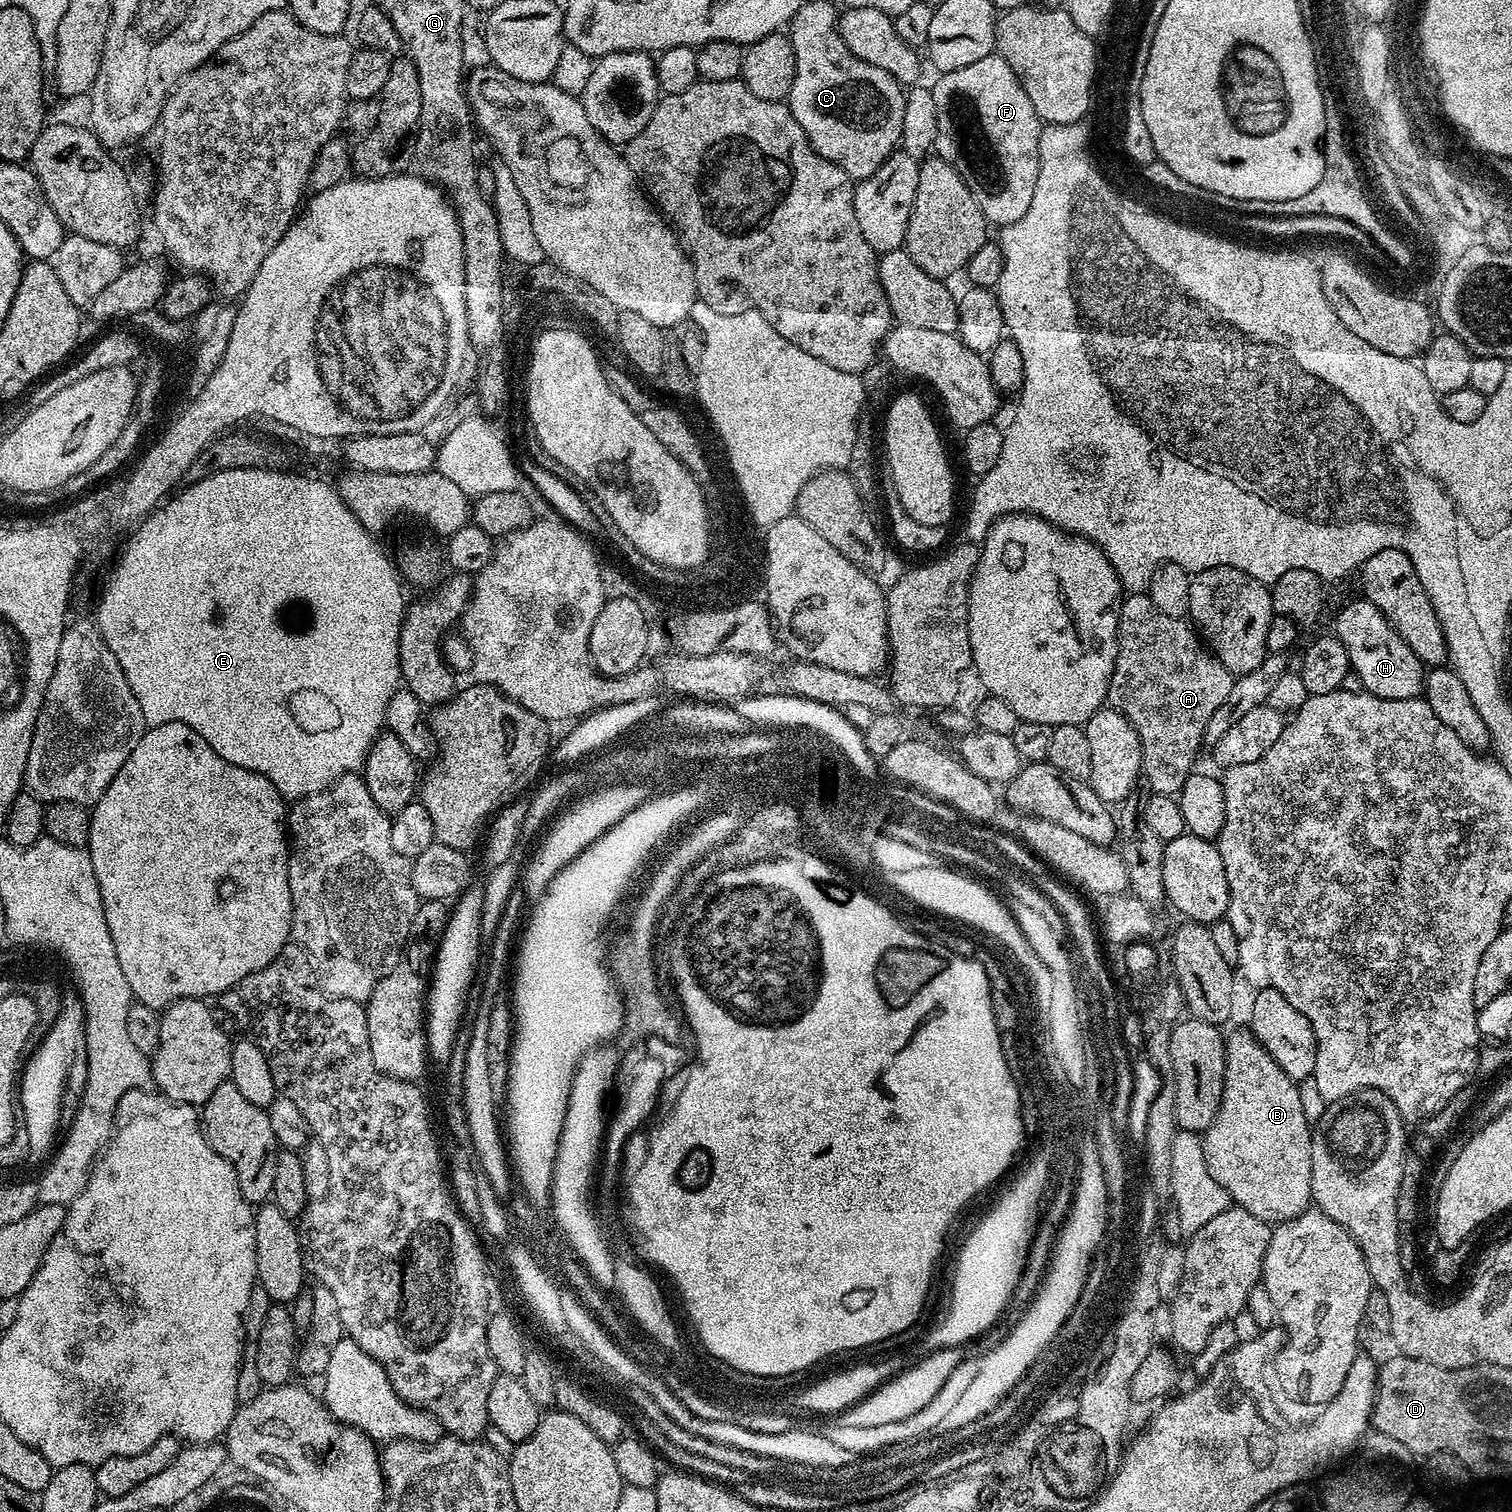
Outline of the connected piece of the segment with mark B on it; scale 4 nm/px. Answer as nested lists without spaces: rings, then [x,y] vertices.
[[[1247,1027],[1236,1028],[1224,1037],[1226,1070],[1222,1086],[1222,1102],[1212,1125],[1202,1133],[1206,1170],[1214,1182],[1228,1192],[1229,1201],[1242,1210],[1250,1210],[1254,1218],[1262,1218],[1270,1226],[1309,1211],[1312,1204],[1312,1171],[1310,1150],[1314,1135],[1302,1112],[1299,1086],[1270,1058],[1256,1036]]]

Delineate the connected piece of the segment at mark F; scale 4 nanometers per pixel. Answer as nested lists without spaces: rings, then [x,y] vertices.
[[[993,54],[962,66],[962,70],[945,72],[935,77],[936,84],[931,85],[934,102],[938,102],[938,134],[936,135],[935,155],[942,157],[970,186],[976,201],[989,225],[1003,226],[1018,222],[1034,198],[1034,186],[1038,186],[1038,142],[1042,121],[1034,110],[1026,90],[1018,82],[1014,70],[1000,55]]]

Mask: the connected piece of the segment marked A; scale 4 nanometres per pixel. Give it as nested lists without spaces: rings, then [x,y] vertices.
[[[1131,593],[1125,597],[1125,600],[1119,610],[1119,650],[1115,660],[1114,674],[1111,675],[1111,682],[1108,684],[1108,699],[1109,707],[1120,712],[1134,726],[1136,733],[1139,734],[1139,742],[1142,746],[1143,766],[1141,768],[1147,787],[1154,793],[1162,793],[1167,796],[1177,795],[1185,780],[1194,770],[1194,760],[1198,754],[1199,748],[1203,747],[1206,725],[1210,721],[1210,717],[1218,710],[1227,700],[1228,694],[1234,684],[1234,677],[1231,672],[1222,666],[1221,662],[1199,636],[1199,633],[1193,628],[1193,625],[1186,621],[1183,617],[1163,614],[1162,610],[1155,606],[1150,600],[1147,593]]]

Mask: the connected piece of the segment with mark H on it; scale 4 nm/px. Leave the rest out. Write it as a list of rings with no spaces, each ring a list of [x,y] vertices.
[[[1363,598],[1350,601],[1336,616],[1334,635],[1340,639],[1342,646],[1346,646],[1350,669],[1360,679],[1359,687],[1363,691],[1387,700],[1414,700],[1423,693],[1425,664],[1396,633],[1374,602]]]

